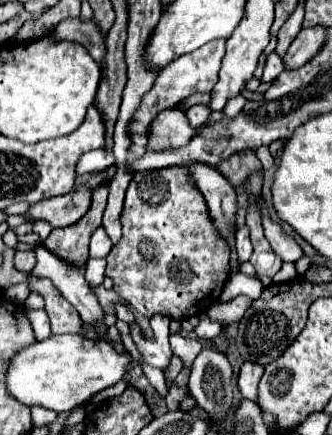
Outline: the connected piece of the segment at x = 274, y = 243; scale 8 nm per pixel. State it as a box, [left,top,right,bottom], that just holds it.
[261,201,303,263]

